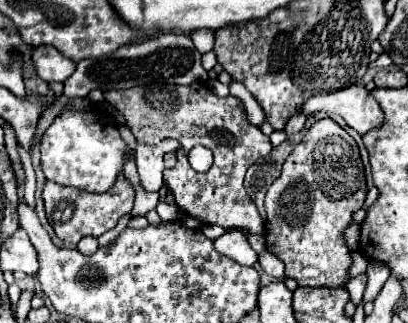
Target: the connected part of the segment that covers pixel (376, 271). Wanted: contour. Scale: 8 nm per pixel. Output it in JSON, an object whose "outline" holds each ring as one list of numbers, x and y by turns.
{"outline":[[369,261,367,263,367,275,369,275,369,281,367,281,367,289,365,289,365,295,363,295,362,299,365,303,373,301,377,297,377,293,385,285,385,279,391,275,391,269,385,263]]}

